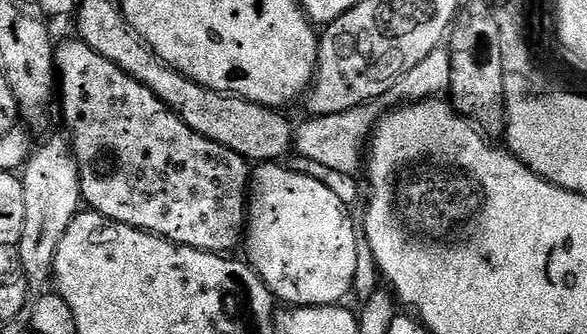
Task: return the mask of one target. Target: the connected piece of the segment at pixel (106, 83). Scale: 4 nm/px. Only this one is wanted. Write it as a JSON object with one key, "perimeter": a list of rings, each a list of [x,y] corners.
{"perimeter":[[[79,38],[68,40],[64,45],[55,49],[56,67],[58,69],[58,96],[64,99],[64,124],[69,128],[72,141],[72,150],[80,167],[81,194],[85,205],[93,212],[101,212],[106,218],[110,218],[119,224],[125,224],[131,228],[140,228],[144,232],[153,232],[156,236],[170,241],[172,244],[181,244],[197,248],[203,252],[219,252],[221,254],[232,254],[235,248],[241,247],[246,235],[246,209],[248,207],[248,193],[250,191],[250,164],[242,159],[234,150],[226,150],[218,142],[210,142],[210,138],[202,138],[190,126],[182,122],[171,112],[157,96],[152,93],[142,82],[138,82],[126,74],[114,62],[102,58],[89,44]]]}

